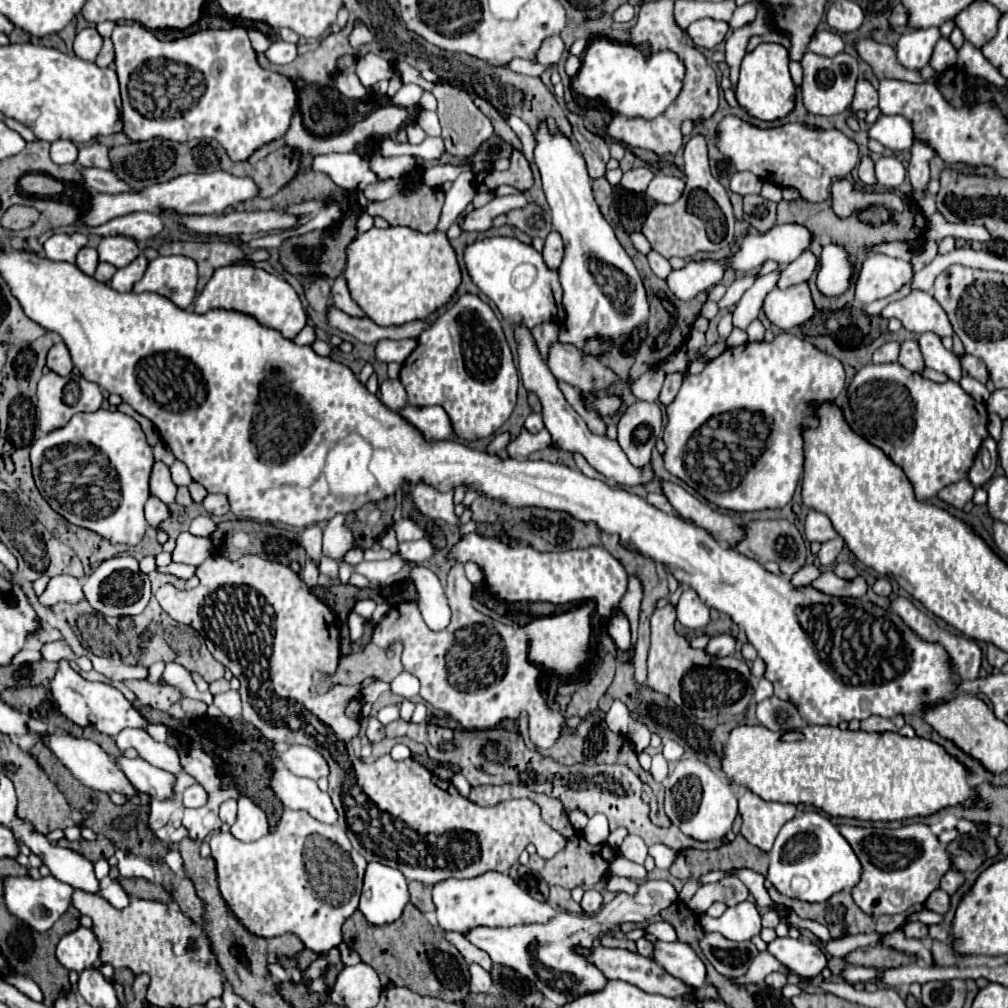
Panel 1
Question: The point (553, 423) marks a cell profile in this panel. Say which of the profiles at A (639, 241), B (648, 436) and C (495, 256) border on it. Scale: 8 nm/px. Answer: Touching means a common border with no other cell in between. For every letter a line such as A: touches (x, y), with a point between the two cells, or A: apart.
A: apart
B: touches (627, 457)
C: touches (522, 324)

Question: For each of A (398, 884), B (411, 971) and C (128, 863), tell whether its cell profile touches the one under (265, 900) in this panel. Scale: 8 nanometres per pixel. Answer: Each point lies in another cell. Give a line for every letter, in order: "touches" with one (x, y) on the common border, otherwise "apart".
A: touches (362, 885)
B: touches (343, 924)
C: apart

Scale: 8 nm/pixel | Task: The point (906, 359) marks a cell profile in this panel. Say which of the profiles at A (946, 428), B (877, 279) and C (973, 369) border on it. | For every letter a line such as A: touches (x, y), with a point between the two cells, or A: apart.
A: touches (907, 368)
B: apart
C: apart

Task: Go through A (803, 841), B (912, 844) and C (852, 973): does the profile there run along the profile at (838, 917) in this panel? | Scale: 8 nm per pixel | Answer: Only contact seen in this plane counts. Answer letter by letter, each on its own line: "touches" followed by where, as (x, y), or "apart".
A: touches (824, 901)
B: touches (859, 906)
C: apart

